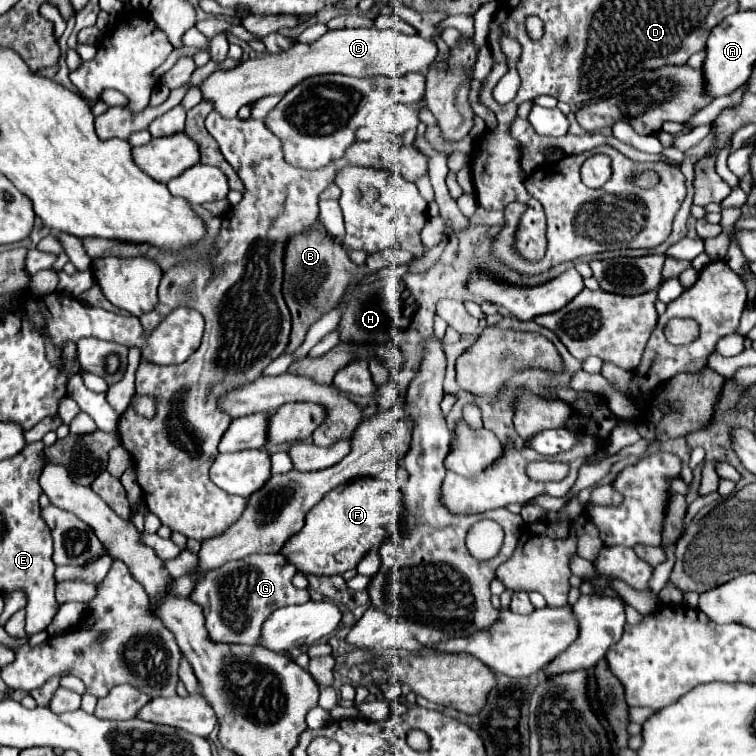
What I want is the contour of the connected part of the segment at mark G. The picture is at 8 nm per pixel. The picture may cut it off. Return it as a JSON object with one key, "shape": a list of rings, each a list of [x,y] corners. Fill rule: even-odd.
{"shape":[[[252,554],[212,570],[204,578],[204,582],[196,586],[190,600],[204,612],[210,640],[224,644],[258,646],[262,624],[274,610],[288,604],[306,604],[310,600],[308,590],[294,588],[294,574],[294,564],[282,554]]]}

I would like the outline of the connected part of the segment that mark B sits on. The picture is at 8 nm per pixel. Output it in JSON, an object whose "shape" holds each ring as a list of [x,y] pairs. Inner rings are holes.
{"shape":[[[316,222],[308,234],[294,238],[286,246],[286,256],[284,256],[284,268],[286,268],[284,296],[286,296],[286,304],[290,308],[290,314],[292,314],[292,334],[290,334],[290,342],[286,346],[286,352],[294,352],[296,348],[300,348],[308,328],[322,314],[332,310],[338,304],[338,300],[342,300],[344,290],[348,286],[358,282],[360,278],[372,274],[372,268],[376,272],[376,270],[382,270],[384,266],[408,264],[410,260],[412,260],[412,254],[408,250],[398,250],[398,246],[392,246],[390,250],[378,252],[378,254],[374,254],[374,258],[368,258],[368,264],[356,266],[348,258],[344,248],[326,236],[320,222]]]}

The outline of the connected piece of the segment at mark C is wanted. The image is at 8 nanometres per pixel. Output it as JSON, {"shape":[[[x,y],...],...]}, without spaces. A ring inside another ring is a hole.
{"shape":[[[342,28],[328,30],[322,38],[312,44],[294,44],[290,50],[280,54],[268,54],[264,58],[246,60],[234,70],[216,70],[200,84],[204,100],[212,100],[214,108],[224,118],[236,118],[238,110],[268,94],[286,94],[298,82],[318,74],[346,74],[354,78],[388,76],[398,78],[410,72],[424,72],[436,56],[436,44],[422,36],[406,36],[398,30],[378,28]]]}

